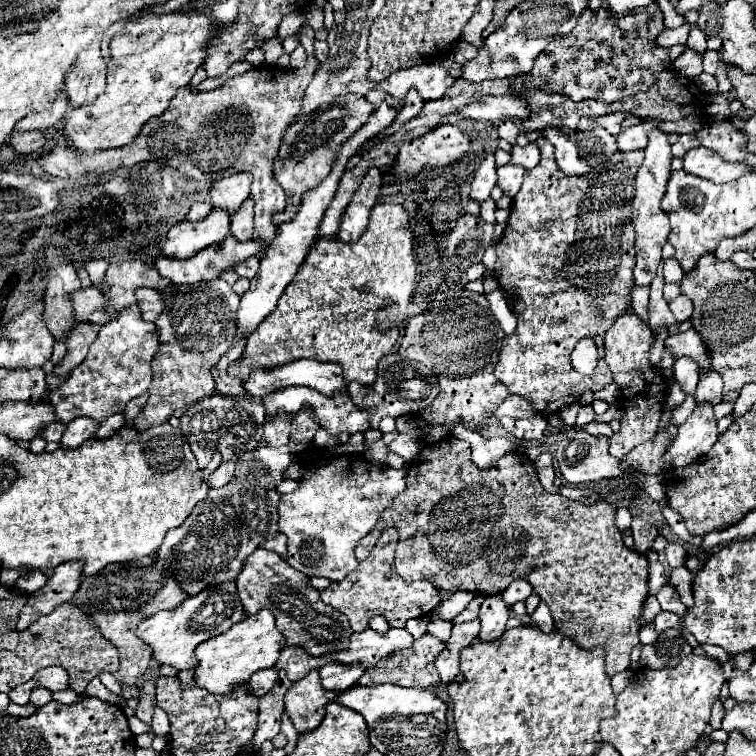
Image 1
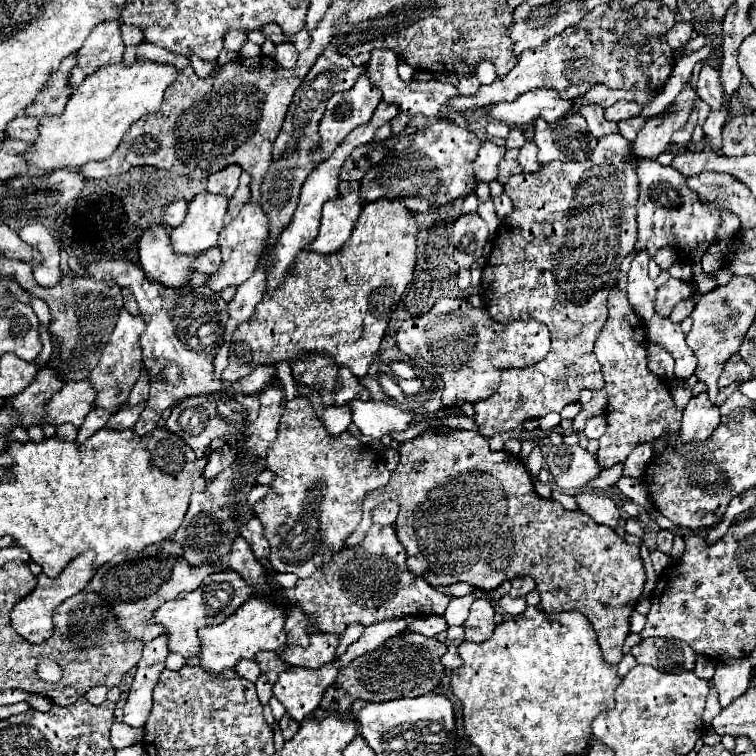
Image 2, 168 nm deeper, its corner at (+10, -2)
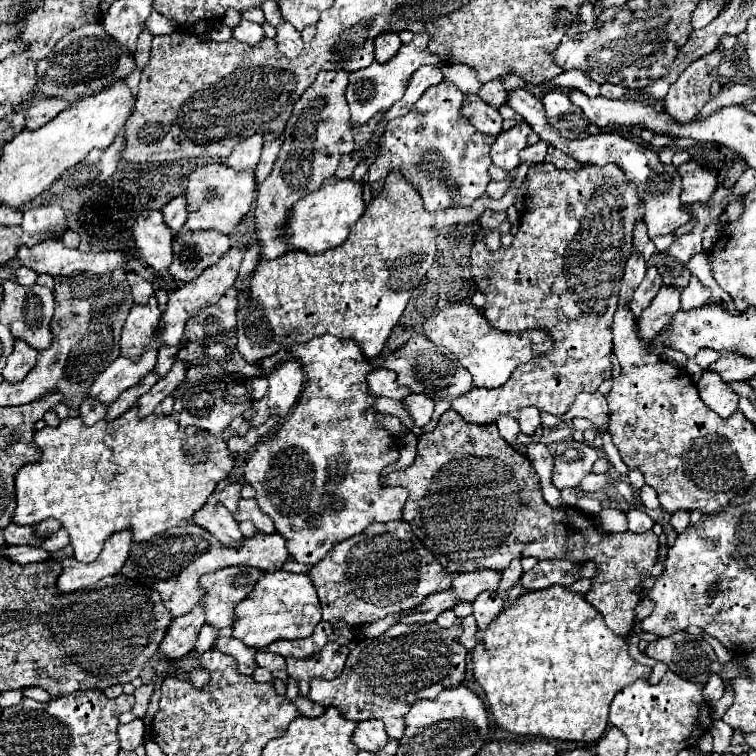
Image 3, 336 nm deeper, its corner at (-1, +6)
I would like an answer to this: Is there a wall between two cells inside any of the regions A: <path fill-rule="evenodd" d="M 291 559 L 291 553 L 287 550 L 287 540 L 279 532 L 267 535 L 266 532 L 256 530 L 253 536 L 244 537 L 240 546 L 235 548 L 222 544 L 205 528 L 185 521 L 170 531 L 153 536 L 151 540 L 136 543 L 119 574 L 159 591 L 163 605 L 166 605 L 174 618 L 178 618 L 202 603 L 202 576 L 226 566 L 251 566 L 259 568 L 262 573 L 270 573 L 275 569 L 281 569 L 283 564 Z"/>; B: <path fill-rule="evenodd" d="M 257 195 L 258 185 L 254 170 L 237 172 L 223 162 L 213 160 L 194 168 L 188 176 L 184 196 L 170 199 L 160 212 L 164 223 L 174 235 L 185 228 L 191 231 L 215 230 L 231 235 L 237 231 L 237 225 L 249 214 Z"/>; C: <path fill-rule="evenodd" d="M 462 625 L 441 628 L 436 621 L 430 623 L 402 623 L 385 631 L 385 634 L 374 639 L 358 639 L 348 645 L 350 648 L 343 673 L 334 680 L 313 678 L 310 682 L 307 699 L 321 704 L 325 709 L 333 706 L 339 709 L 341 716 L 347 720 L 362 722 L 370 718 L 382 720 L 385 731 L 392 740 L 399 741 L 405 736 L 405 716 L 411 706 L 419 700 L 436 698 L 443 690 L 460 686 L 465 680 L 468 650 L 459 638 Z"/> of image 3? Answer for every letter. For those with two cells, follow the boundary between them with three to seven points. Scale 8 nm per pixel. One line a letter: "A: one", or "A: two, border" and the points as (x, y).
A: one
B: two, border (184, 196), (187, 210), (184, 222), (185, 227)
C: one

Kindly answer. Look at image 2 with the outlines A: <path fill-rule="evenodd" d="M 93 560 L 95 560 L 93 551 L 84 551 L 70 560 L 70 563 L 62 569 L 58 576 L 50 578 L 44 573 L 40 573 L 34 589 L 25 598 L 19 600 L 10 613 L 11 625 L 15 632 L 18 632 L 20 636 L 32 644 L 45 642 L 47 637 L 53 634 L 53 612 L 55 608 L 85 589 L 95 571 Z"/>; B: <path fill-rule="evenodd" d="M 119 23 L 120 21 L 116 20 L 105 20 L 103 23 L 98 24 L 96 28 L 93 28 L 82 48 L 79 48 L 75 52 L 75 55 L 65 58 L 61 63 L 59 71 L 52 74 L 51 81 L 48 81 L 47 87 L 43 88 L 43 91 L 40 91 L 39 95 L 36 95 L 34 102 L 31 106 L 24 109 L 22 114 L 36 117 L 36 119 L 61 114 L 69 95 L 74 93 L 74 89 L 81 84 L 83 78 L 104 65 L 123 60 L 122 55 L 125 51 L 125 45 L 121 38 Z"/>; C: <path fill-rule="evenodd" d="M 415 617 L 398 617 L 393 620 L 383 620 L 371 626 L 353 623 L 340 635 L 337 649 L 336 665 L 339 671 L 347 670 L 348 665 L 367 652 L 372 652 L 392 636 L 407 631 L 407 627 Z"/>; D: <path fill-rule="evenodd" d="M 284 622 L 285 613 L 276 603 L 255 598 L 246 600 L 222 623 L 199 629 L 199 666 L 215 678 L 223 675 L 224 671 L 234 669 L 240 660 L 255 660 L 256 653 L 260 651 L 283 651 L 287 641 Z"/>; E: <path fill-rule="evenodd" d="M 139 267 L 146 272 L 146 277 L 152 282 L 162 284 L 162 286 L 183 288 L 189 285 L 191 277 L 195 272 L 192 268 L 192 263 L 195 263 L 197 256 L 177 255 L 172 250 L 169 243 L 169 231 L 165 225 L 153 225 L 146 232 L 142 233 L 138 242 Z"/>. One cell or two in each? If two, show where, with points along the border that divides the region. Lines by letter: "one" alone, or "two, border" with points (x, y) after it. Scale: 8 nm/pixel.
A: one
B: two, border (75, 55), (76, 63), (68, 74), (68, 82), (73, 89)
C: two, border (365, 627), (364, 631), (337, 656)
D: one
E: one

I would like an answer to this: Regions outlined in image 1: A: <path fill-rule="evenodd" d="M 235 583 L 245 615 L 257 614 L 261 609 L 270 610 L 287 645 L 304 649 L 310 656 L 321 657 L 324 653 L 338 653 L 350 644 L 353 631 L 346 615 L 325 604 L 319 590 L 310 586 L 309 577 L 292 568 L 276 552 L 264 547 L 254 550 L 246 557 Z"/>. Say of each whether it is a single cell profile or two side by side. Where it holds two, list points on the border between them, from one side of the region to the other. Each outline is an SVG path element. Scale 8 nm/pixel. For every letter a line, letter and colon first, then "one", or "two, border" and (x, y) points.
A: one

